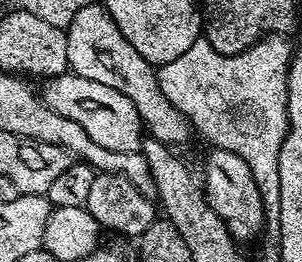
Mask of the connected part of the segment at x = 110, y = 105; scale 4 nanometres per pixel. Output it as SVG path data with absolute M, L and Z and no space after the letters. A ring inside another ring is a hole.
M74 74L52 76L41 88L45 103L57 110L65 118L73 118L97 146L105 146L105 150L118 152L138 152L141 148L141 137L145 125L139 117L137 106L121 90L113 90L113 86L104 86L102 82L92 82L89 78L81 78Z

